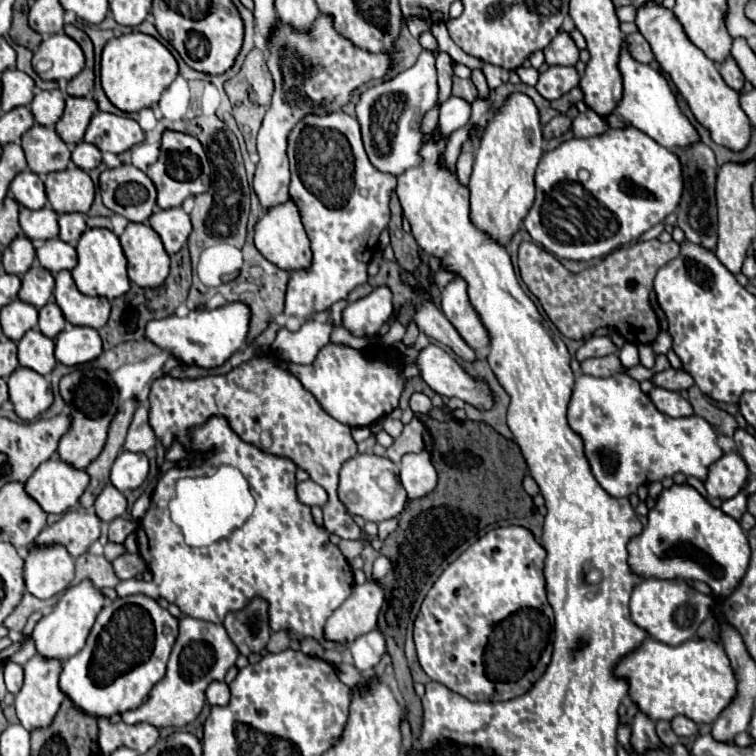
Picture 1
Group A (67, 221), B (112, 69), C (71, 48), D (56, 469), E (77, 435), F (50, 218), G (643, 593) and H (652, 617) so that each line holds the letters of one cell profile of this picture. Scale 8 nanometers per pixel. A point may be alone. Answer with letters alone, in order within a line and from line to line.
A
B
C
D
E
F
G H

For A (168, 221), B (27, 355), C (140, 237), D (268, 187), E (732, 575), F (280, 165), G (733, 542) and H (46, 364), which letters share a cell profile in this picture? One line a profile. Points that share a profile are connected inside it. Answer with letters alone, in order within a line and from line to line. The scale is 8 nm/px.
A
B H
C
D F
E G

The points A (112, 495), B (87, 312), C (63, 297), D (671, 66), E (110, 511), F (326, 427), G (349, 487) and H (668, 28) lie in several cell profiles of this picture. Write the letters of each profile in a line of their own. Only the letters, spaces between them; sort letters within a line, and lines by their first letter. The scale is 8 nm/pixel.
A E
B C
D H
F
G

